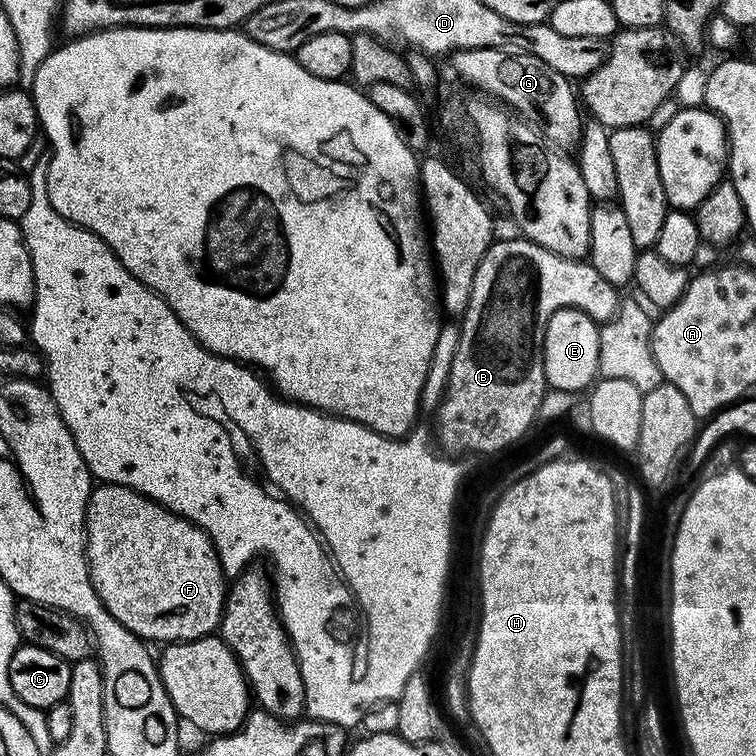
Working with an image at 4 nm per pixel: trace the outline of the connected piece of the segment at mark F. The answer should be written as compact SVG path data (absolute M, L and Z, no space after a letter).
M100 482L93 487L88 499L86 551L88 553L88 572L92 576L92 585L98 594L98 598L115 620L122 622L122 626L126 626L126 630L130 630L141 640L145 642L153 642L152 640L164 640L163 642L197 640L203 636L213 635L219 629L220 619L224 613L226 577L220 565L220 555L217 554L216 547L212 545L212 539L197 524L191 524L189 520L184 520L178 513L154 503L150 497L143 496L141 492L135 492L126 486Z

